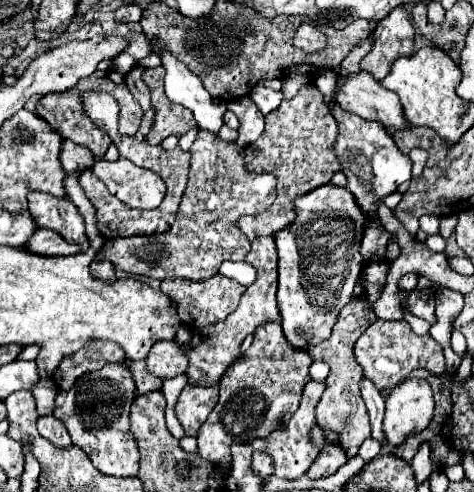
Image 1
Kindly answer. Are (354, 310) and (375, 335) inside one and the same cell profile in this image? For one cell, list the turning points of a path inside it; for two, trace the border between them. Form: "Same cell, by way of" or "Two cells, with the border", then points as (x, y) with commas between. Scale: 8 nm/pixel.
Two cells, with the border (364, 377), (363, 368), (356, 360), (354, 354), (355, 345), (360, 336), (377, 319)

